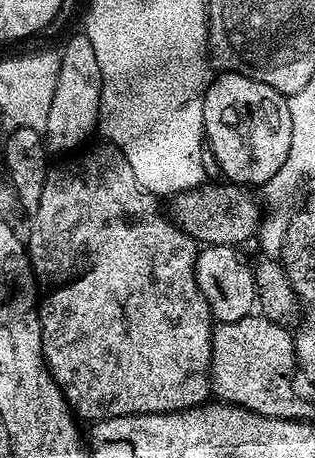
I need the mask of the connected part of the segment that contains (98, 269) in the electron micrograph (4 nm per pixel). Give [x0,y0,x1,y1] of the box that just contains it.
[27,141,215,421]

